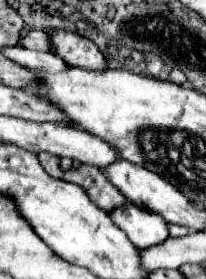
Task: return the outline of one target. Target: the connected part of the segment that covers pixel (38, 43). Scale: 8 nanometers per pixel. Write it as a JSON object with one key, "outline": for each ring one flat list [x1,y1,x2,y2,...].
{"outline":[[31,30,25,38,21,38,21,44,25,48,31,48,31,50,39,50,39,52,53,52,53,44,51,44,51,38,47,32,43,30]]}

